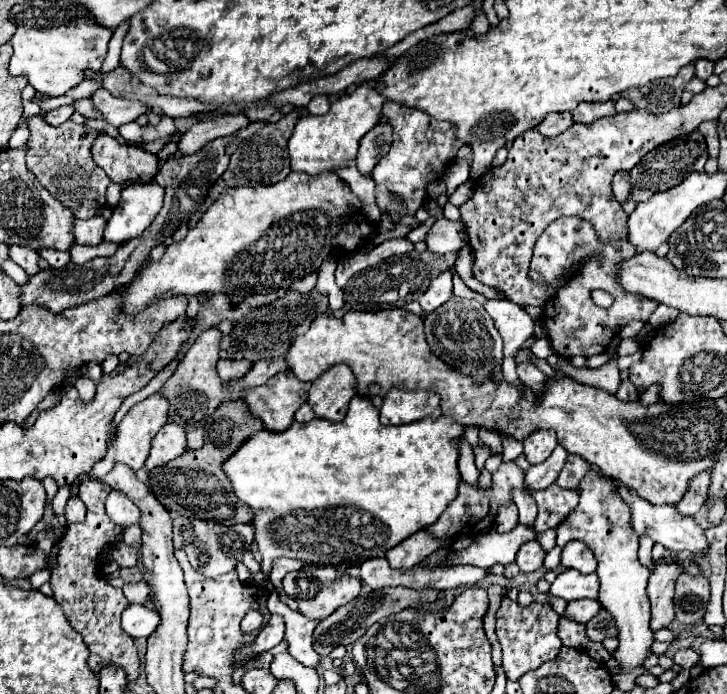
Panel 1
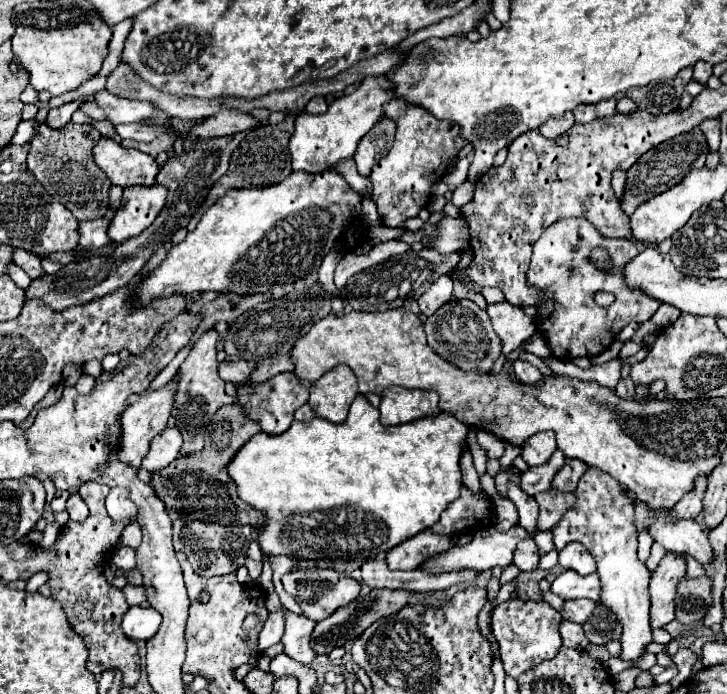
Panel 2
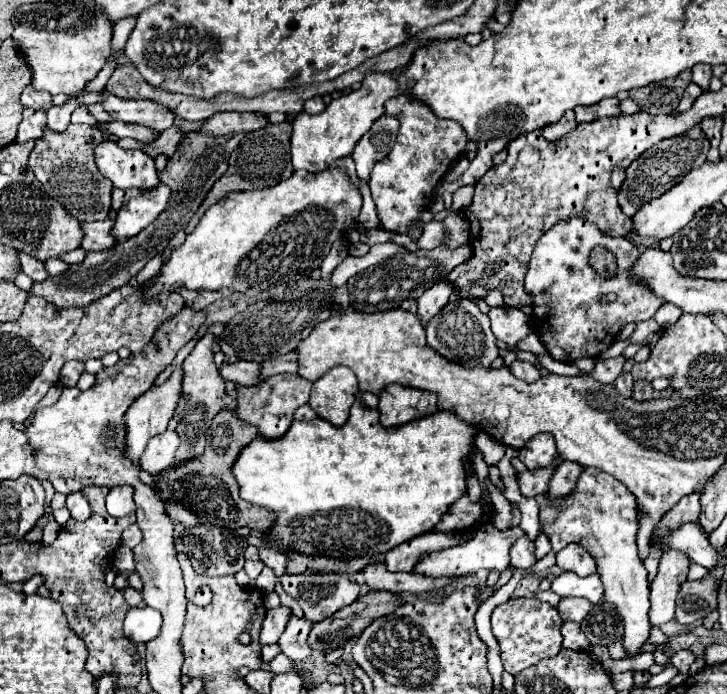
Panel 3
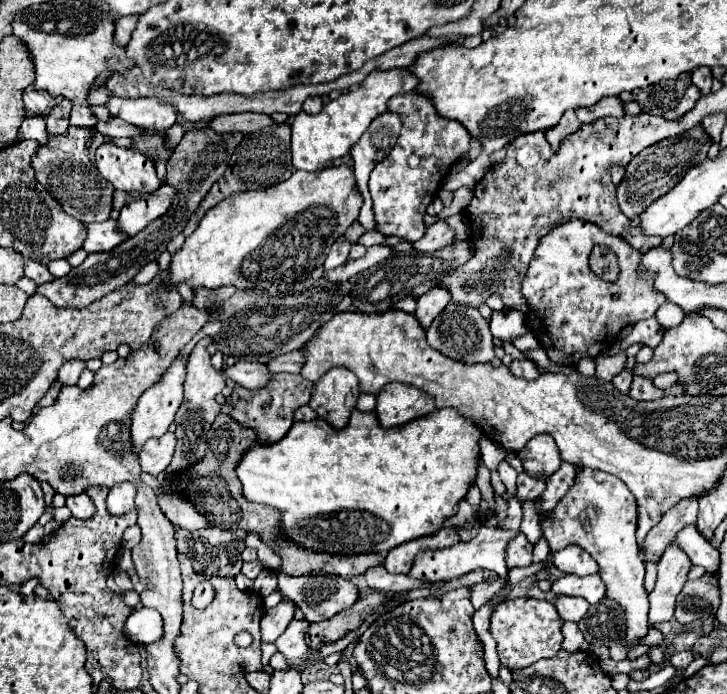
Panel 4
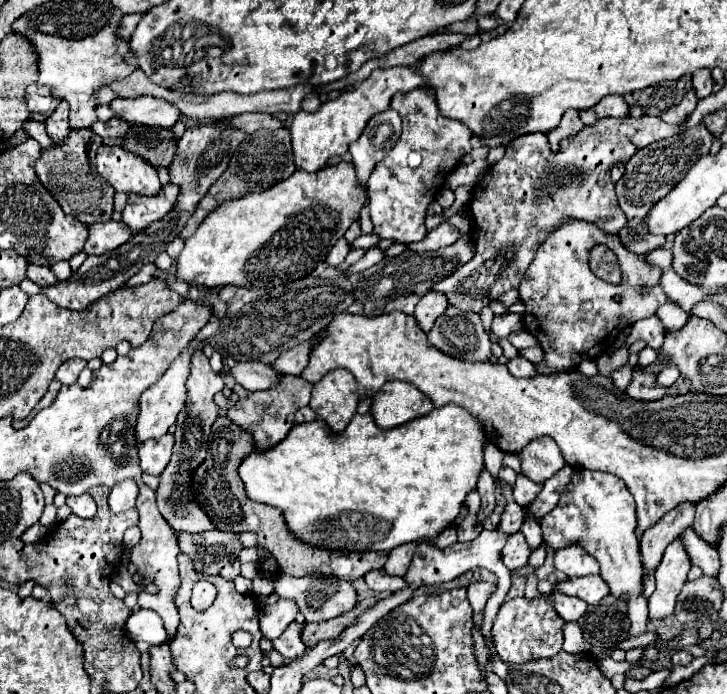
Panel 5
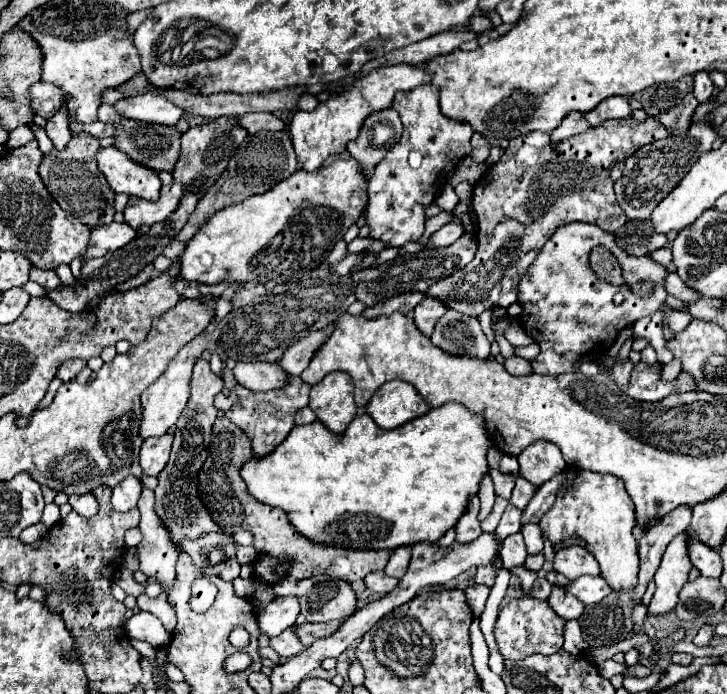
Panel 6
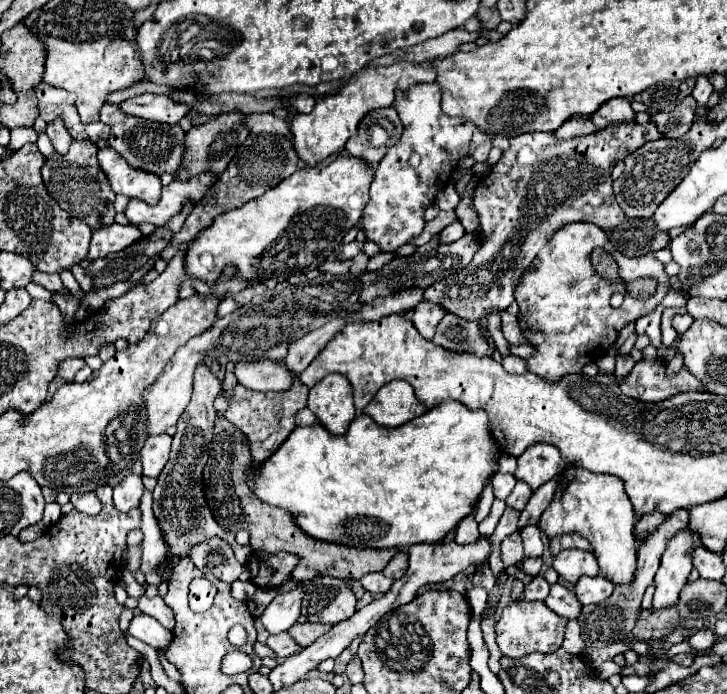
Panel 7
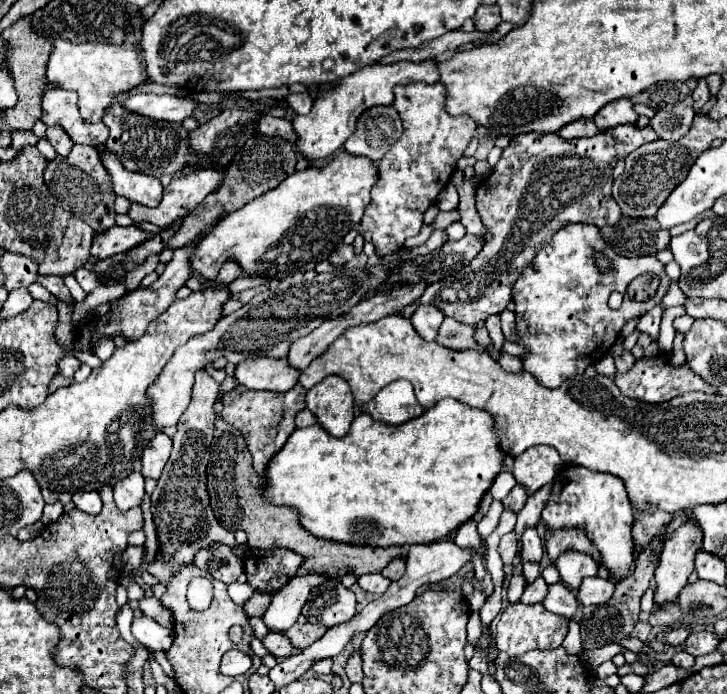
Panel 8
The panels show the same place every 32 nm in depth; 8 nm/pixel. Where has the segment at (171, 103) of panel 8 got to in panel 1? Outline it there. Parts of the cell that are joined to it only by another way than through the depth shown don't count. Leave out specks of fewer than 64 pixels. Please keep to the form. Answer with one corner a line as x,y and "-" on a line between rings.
96,90
90,96
94,108
100,112
102,120
106,120
108,124
120,128
128,122
134,122
140,114
148,112
148,106
140,104
140,102
130,102
130,100
120,100
114,98
112,94
106,94
106,90

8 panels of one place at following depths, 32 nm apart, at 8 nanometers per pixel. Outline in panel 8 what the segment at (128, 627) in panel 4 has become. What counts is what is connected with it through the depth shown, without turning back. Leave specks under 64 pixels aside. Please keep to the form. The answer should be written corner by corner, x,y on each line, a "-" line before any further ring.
140,616
132,622
132,636
150,650
168,650
174,640
174,632
160,626
154,618

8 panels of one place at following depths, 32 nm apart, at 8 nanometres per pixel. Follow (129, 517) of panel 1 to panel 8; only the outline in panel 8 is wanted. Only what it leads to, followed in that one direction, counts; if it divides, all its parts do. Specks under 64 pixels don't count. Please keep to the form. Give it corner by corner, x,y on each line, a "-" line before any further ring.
132,472
124,480
120,480
120,484
114,486
114,502
122,512
134,506
140,506
142,496
144,496
144,476
142,474

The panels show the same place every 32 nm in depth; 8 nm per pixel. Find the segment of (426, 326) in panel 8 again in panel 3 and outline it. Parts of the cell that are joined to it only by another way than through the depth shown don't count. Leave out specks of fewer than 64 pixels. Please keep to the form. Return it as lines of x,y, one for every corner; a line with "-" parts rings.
438,280
430,290
426,290
418,300
418,316
426,324
452,296
452,284
448,280

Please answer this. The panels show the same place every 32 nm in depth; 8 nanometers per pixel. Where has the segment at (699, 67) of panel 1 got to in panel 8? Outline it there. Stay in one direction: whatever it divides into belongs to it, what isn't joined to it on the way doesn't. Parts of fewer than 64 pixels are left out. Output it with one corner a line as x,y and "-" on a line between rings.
704,78
698,80
698,84
696,84
694,92
692,92
692,98
694,98
694,110
700,112
700,108
702,108
702,106
708,102
708,98
710,98
710,88
708,88
708,82
706,82

